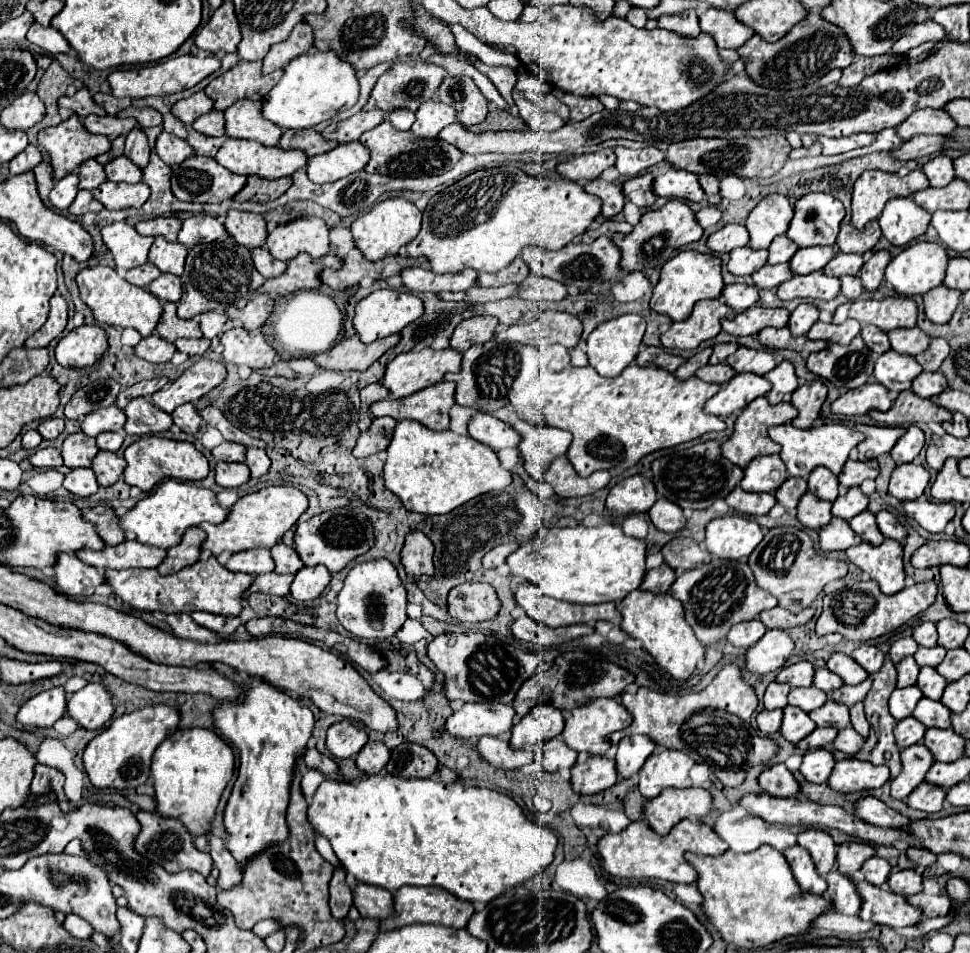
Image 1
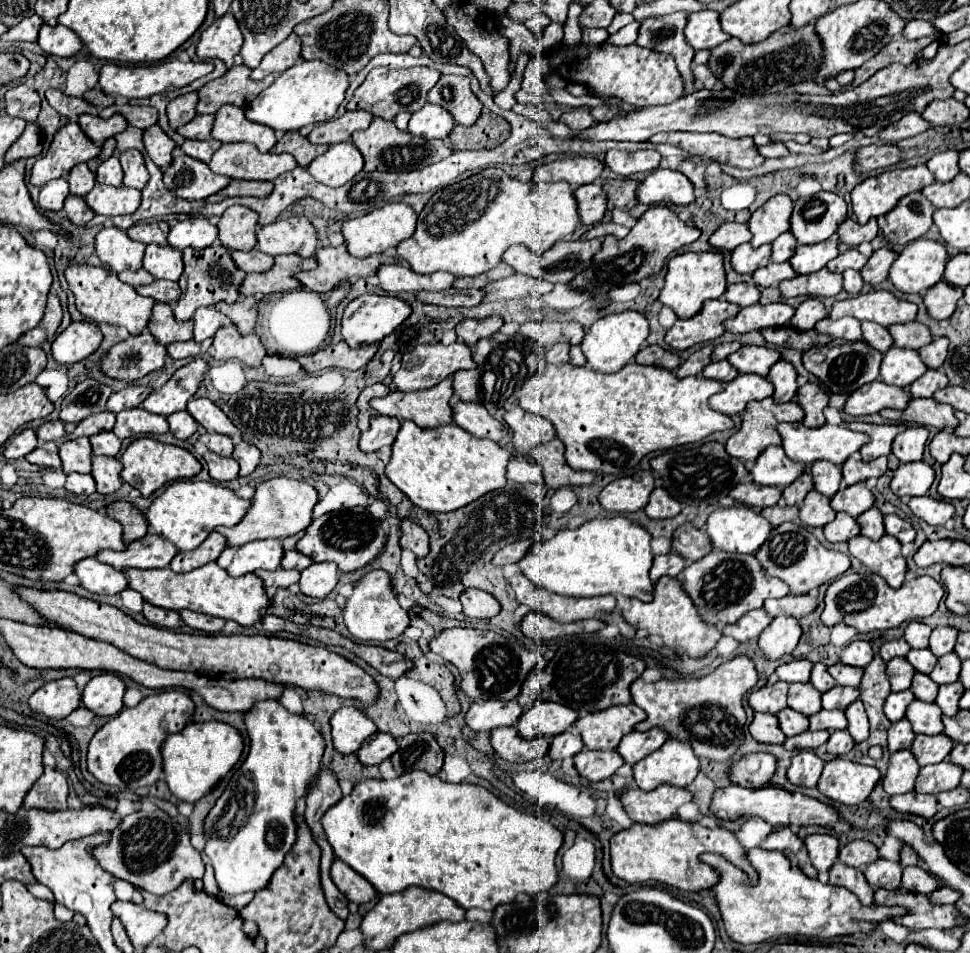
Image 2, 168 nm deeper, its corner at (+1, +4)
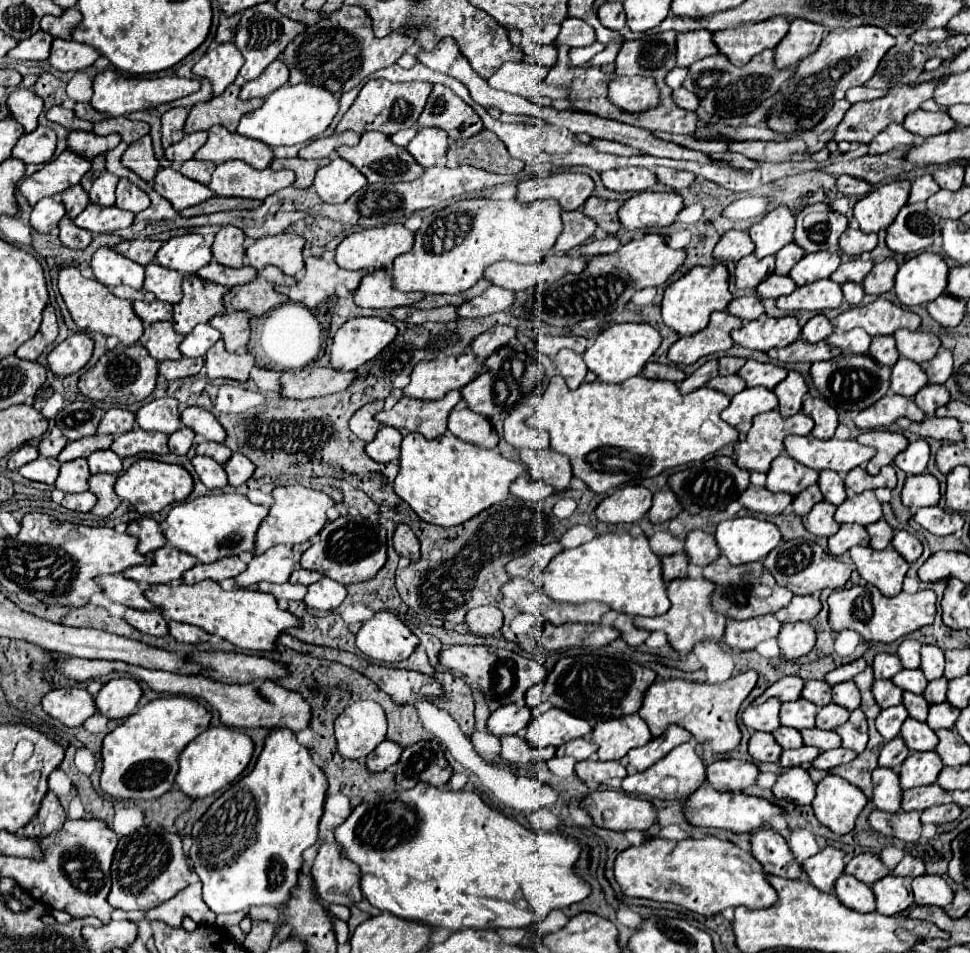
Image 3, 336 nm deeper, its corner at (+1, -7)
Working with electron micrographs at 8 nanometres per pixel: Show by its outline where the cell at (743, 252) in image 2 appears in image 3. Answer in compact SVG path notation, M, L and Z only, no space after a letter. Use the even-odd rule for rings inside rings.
M755 255L743 257L735 269L735 285L739 289L757 287L773 271L773 265L775 257L763 257L763 259L757 259Z

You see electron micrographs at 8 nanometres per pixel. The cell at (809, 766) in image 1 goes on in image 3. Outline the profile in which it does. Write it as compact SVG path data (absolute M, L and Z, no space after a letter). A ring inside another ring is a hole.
M791 767L783 773L773 785L773 793L777 799L787 799L797 805L809 805L815 797L815 783L809 777L807 769Z

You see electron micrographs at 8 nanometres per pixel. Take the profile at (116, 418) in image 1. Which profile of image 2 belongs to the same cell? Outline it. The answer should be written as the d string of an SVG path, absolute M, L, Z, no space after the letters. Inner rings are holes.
M99 412L99 414L93 414L93 416L81 420L69 438L75 440L79 436L93 436L103 430L113 430L113 426L115 426L115 414L113 412Z

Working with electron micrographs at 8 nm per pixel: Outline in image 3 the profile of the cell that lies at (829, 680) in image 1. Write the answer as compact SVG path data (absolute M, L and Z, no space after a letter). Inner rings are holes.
M811 679L811 681L805 683L801 697L809 699L817 707L823 707L823 705L831 703L831 685L825 683L825 681L819 681L819 679Z

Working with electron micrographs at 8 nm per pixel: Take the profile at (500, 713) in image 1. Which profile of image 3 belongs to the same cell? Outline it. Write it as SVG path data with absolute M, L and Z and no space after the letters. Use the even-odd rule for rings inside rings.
M503 705L497 711L493 711L487 719L489 733L501 737L501 735L517 735L527 727L531 721L531 709L517 707L517 705Z

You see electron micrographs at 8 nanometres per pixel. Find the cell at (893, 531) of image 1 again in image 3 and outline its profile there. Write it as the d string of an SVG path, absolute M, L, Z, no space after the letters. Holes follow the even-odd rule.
M897 531L895 537L893 537L893 541L891 541L891 545L893 545L893 547L905 557L905 561L909 561L909 563L913 563L913 561L921 555L921 551L923 551L919 539L917 539L915 535L907 533L907 531Z

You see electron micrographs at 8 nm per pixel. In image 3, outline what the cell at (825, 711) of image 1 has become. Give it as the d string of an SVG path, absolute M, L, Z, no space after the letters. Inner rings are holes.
M803 729L803 745L813 745L819 747L821 751L829 751L835 747L841 747L841 737L835 731L825 731L825 729Z

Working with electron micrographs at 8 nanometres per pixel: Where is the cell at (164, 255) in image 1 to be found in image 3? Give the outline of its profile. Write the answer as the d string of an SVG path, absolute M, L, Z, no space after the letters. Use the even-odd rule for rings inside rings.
M157 263L145 265L145 289L151 291L159 301L179 303L181 301L181 273L161 267Z

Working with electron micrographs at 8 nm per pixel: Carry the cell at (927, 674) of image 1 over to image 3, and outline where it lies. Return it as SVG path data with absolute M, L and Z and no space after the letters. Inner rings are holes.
M911 691L903 693L903 705L907 707L909 715L917 721L925 721L929 715L929 703L925 701L923 695L913 695Z

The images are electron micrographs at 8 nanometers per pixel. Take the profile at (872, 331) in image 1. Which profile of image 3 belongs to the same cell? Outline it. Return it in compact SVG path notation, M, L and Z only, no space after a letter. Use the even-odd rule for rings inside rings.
M891 335L889 337L873 337L871 347L869 347L869 355L873 359L877 359L877 363L893 367L897 363L897 359L899 359L895 339Z

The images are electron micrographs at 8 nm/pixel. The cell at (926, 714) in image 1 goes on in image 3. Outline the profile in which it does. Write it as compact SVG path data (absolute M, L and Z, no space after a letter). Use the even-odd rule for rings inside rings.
M913 717L905 719L905 723L901 727L901 735L903 735L907 747L913 751L933 751L937 747L935 731L927 723L917 721Z

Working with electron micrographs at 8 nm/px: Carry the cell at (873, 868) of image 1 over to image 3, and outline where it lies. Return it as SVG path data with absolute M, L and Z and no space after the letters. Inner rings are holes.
M887 875L885 879L879 879L873 883L873 893L877 899L877 913L881 915L897 915L903 911L903 907L909 907L913 903L913 897L909 895L909 877L895 877Z

